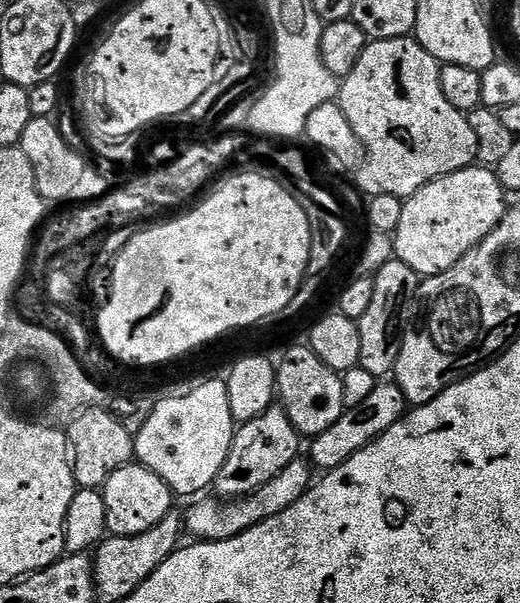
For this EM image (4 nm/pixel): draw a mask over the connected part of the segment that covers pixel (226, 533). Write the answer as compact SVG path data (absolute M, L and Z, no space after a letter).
M297 458L293 462L289 462L289 466L285 466L285 470L281 470L281 474L277 474L277 478L269 478L269 482L265 482L265 486L261 486L256 492L250 492L245 498L227 498L215 500L203 500L207 498L199 498L194 501L195 504L188 510L185 515L185 528L188 533L192 532L192 537L198 538L200 541L208 540L228 540L234 536L239 536L245 530L249 530L253 526L257 526L261 522L265 522L269 518L273 518L273 514L281 514L281 510L289 510L289 506L293 506L293 502L297 502L297 498L301 498L306 494L307 489L313 483L313 468L306 459Z

